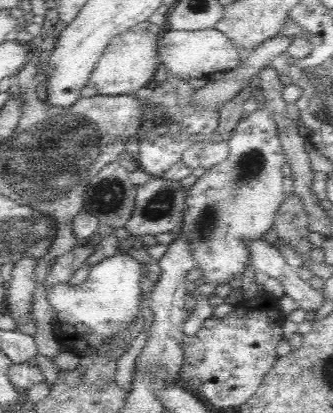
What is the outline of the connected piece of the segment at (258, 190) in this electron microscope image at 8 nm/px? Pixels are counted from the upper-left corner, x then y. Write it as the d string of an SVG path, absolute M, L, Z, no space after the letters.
M259 98L260 105L259 111L253 114L246 113L250 115L250 118L241 122L237 125L237 127L233 130L227 144L229 144L229 148L231 148L231 152L229 153L229 157L223 161L223 163L217 164L215 167L206 171L192 186L190 186L188 192L188 197L186 202L184 203L184 212L182 215L182 236L187 240L189 244L189 251L191 252L191 259L193 260L193 269L199 269L201 271L201 277L204 283L208 283L212 285L215 290L217 287L223 287L224 285L229 286L231 281L239 281L239 279L243 279L243 275L247 273L247 267L249 267L249 263L251 263L251 245L255 243L255 241L267 241L267 233L271 233L274 230L274 217L278 207L283 203L283 200L286 198L285 190L283 185L283 171L281 168L283 164L286 162L285 154L283 151L283 146L281 145L278 129L276 128L274 119L272 118L272 111L269 111L269 105L263 103L262 98Z

